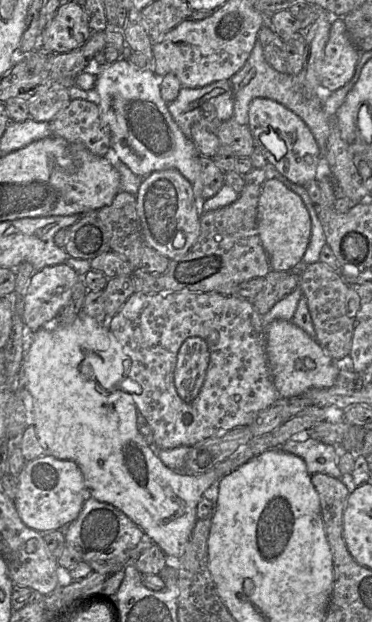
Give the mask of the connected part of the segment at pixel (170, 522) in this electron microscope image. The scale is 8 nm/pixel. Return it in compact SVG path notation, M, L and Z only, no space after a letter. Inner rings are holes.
M80 313L76 320L67 326L57 327L57 326L45 326L39 330L30 333L28 331L28 344L26 354L23 360L24 367L24 388L27 389L32 397L32 424L35 427L36 434L46 450L46 453L54 456L55 458L62 460L74 461L82 471L85 486L89 489L91 496L96 500L101 502L106 502L120 511L122 511L126 516L128 516L137 526L139 526L144 532L146 538L150 539L155 545L157 545L163 553L170 559L176 560L182 556L185 551L186 545L192 533L193 527L197 521L196 517L196 506L203 497L203 492L210 487L213 483L219 482L219 480L248 462L252 458L260 455L261 453L272 449L281 447L283 444L291 440L291 437L305 430L310 429L312 426L320 423L324 420L324 410L323 407L318 407L311 405L305 408L302 412L293 416L289 420L285 421L277 429L267 432L261 436L253 437L253 439L246 445L239 447L230 457L217 464L213 469L205 472L203 474L186 474L183 471L175 471L164 465L164 463L159 459L156 449L149 445L142 434L138 430L137 425L137 408L131 394L125 392L121 384L125 378L127 378L130 369L130 358L124 353L122 345L116 339L116 337L110 332L106 324L99 323L94 318Z

